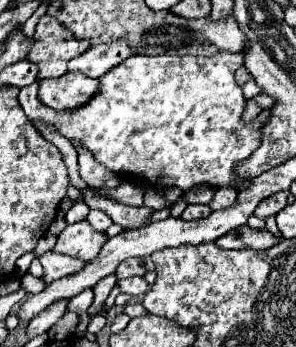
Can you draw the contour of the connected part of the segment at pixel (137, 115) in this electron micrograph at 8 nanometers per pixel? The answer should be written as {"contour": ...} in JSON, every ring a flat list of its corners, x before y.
{"contour":[[217,52,215,56,211,58,205,58,205,56,131,56,127,58,123,64,119,64,117,68,113,68,111,72,107,72,103,78,99,78,99,92,93,96,93,100,81,108,77,108,75,112,53,112,51,108,47,108,39,98,37,98,37,90,39,90,39,84,31,84,27,88,23,88,19,92,19,104,21,108,25,110,27,118,29,120,47,120,47,122,53,122,57,124,57,128,61,130,63,136,67,136,69,140,79,140,85,148,89,148,95,156,95,160,99,164,103,164,105,168,113,170,115,174,123,176,123,178,141,178,143,182,147,182,151,188,179,188,183,192,191,190,193,186,197,184,209,184,209,186,215,186,215,188,223,188,223,186,231,186,231,180,233,180,233,168,245,160,255,148,259,148,261,144,261,130,263,130,263,122,243,122,243,112,245,112,245,96,243,96,243,90,237,86,235,82,235,70,243,64,243,56,241,54,231,54,231,52]]}

